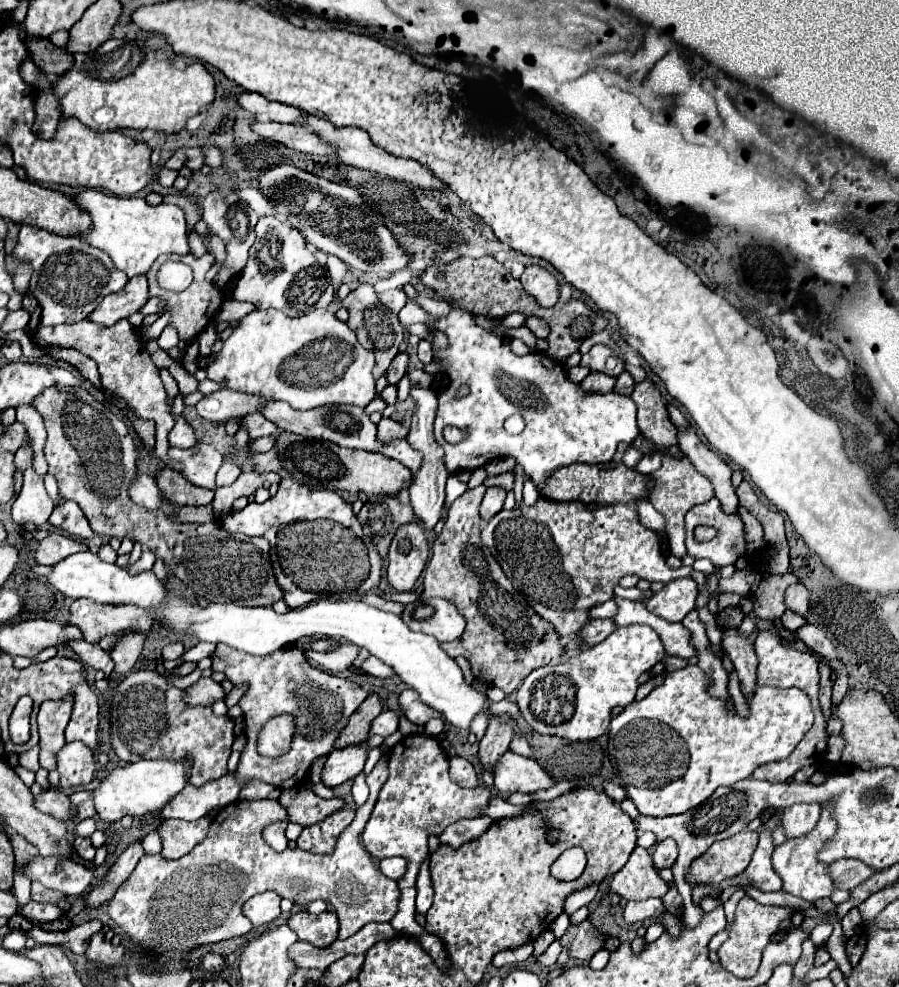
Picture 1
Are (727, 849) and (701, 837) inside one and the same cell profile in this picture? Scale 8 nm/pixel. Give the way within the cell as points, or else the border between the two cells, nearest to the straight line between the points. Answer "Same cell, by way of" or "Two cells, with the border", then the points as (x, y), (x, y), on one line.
Two cells, with the border (693, 887), (686, 882), (685, 875), (694, 858), (704, 854), (714, 842), (727, 840), (734, 836), (734, 834), (739, 834), (746, 829)

